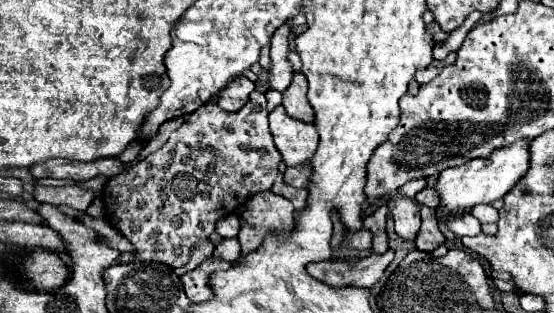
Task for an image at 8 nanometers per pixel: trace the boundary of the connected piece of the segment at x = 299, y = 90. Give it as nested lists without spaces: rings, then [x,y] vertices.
[[[294,72],[290,86],[282,92],[282,106],[292,118],[312,124],[312,108],[308,106],[306,90],[308,82],[304,82],[304,76],[300,72]]]

